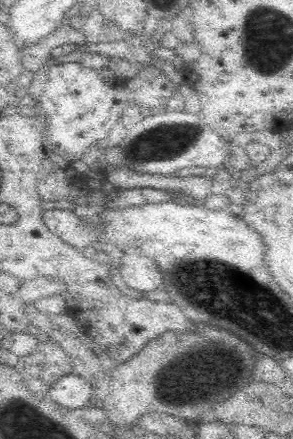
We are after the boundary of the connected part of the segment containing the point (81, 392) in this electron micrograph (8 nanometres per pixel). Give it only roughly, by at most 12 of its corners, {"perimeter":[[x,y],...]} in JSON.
{"perimeter":[[77,374],[62,377],[46,395],[62,407],[80,410],[92,389]]}

